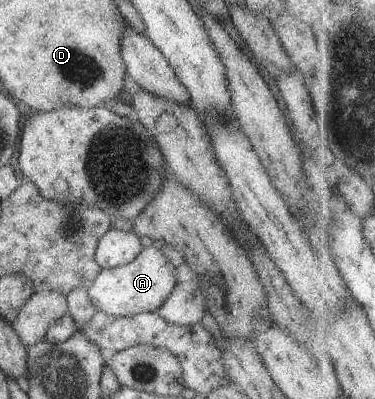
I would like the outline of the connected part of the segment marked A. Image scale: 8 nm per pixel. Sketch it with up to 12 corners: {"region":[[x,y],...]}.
{"region":[[144,246],[100,269],[86,293],[111,317],[154,312],[176,267]]}

